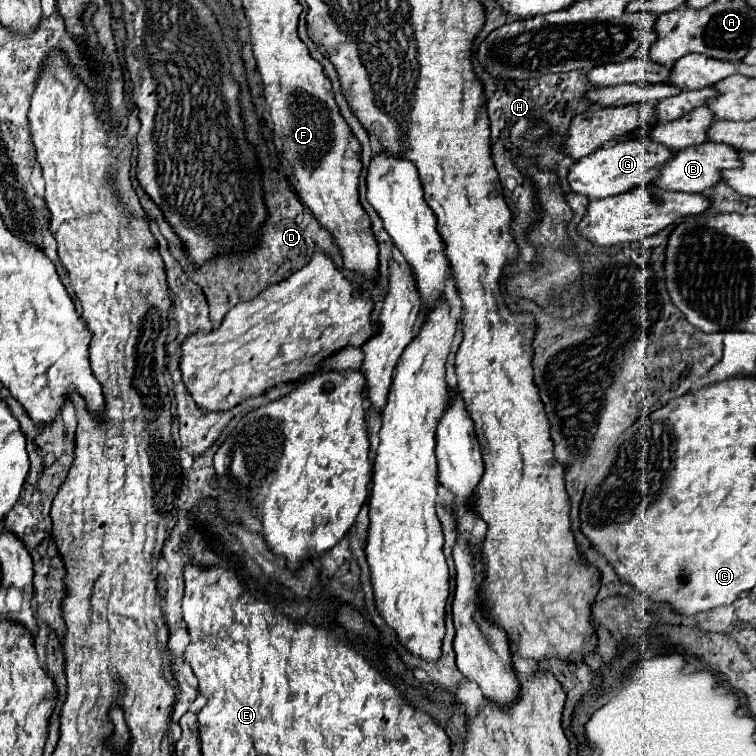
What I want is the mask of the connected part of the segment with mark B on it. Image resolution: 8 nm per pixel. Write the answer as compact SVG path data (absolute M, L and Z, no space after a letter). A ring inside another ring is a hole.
M705 142L699 146L689 146L683 150L677 150L671 160L661 164L659 176L653 180L653 186L661 190L673 190L673 192L705 192L713 184L721 180L721 170L725 168L737 168L739 158L735 148L727 148L727 144L715 144L715 142Z

